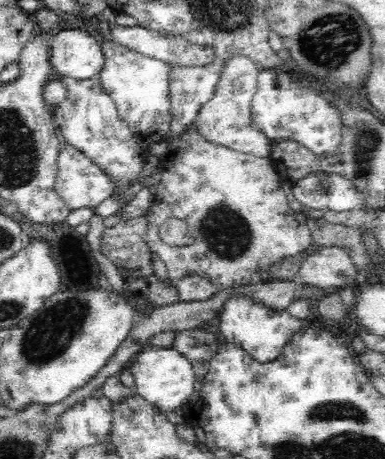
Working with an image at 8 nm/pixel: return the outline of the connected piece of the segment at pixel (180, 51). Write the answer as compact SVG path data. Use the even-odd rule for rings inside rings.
M110 25L109 38L146 57L157 58L171 65L201 66L214 57L208 46L188 44L178 36L161 36L144 26Z

